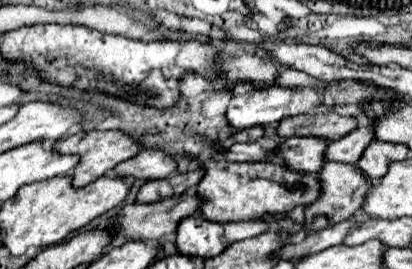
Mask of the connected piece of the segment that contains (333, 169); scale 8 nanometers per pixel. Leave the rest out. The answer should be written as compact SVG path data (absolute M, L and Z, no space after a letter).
M326 163L322 167L322 171L318 173L320 181L324 181L324 193L320 197L320 201L316 201L316 205L310 205L306 211L306 227L308 227L308 233L314 233L316 229L310 229L312 227L312 221L318 217L318 215L324 215L332 225L334 223L340 223L348 217L352 217L358 209L362 209L364 205L364 197L368 195L368 191L372 189L372 181L364 177L364 173L356 167L356 165L346 165L346 163Z

